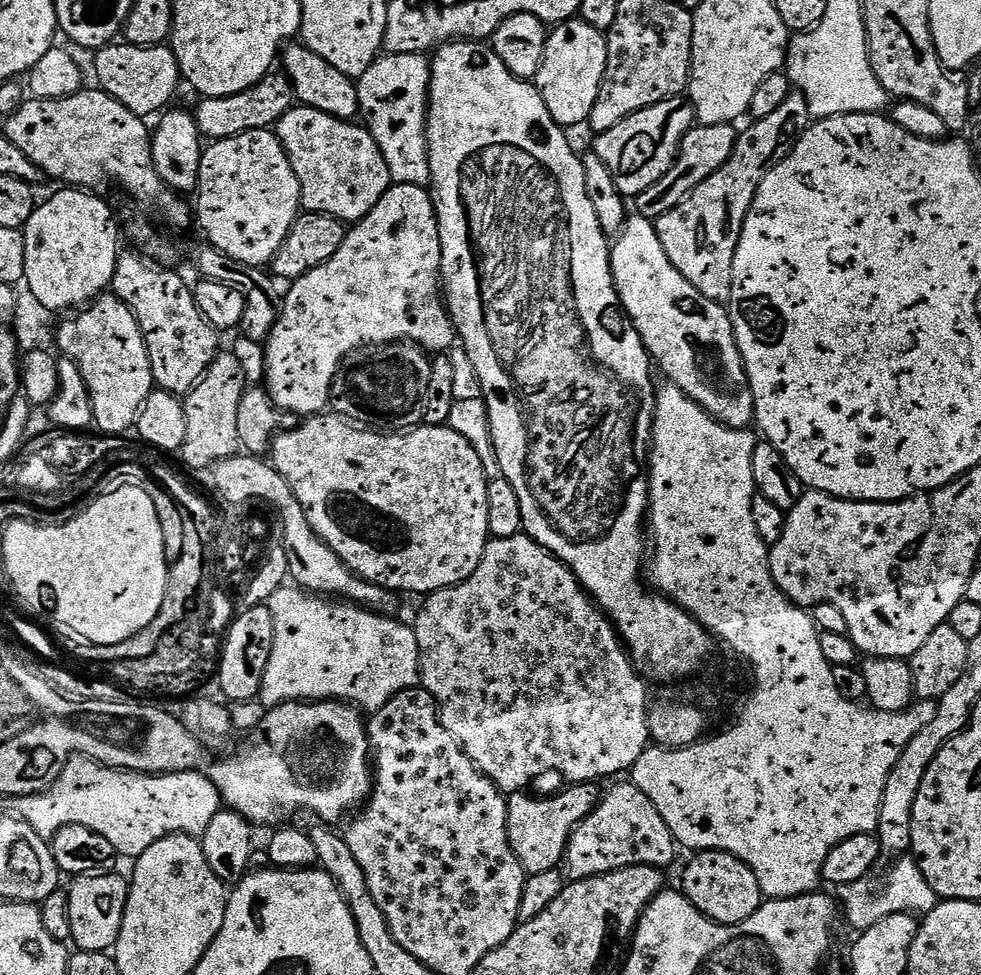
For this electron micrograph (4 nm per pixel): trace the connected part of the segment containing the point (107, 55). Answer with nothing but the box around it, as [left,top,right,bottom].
[95,42,182,118]

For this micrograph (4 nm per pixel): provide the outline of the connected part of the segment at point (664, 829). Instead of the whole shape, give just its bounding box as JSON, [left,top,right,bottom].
[562,782,678,881]

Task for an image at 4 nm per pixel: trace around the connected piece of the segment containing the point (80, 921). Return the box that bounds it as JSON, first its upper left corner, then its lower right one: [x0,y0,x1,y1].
[67,874,129,952]

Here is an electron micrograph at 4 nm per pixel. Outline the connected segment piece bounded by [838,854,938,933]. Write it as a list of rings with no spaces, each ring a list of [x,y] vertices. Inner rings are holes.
[[[905,854],[893,864],[896,865],[885,874],[884,880],[865,878],[858,882],[839,885],[838,900],[842,905],[843,919],[845,916],[849,926],[856,928],[857,933],[870,930],[870,926],[874,926],[874,922],[882,922],[882,918],[886,918],[890,914],[902,914],[903,912],[927,914],[936,909],[938,903],[936,892],[930,886],[930,882],[926,882],[915,859],[911,855]]]

